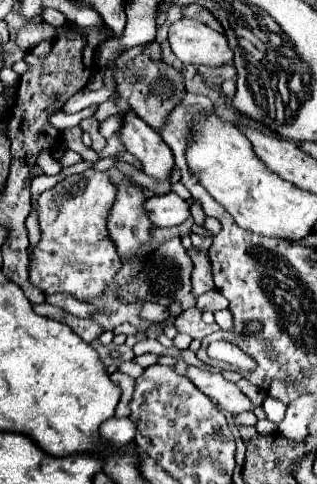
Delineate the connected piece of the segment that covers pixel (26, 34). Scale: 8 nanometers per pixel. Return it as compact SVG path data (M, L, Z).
M28 21L16 35L16 45L22 51L34 49L42 41L52 41L54 35L50 33L50 25L44 21Z

